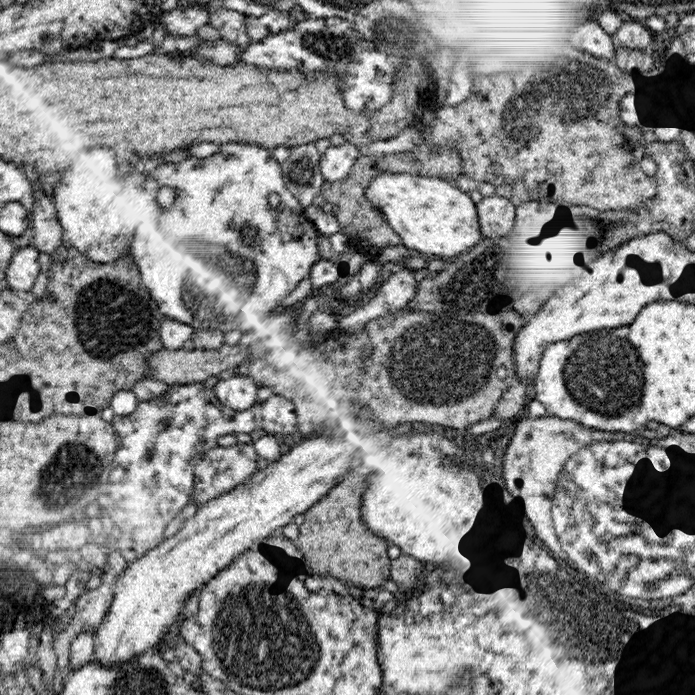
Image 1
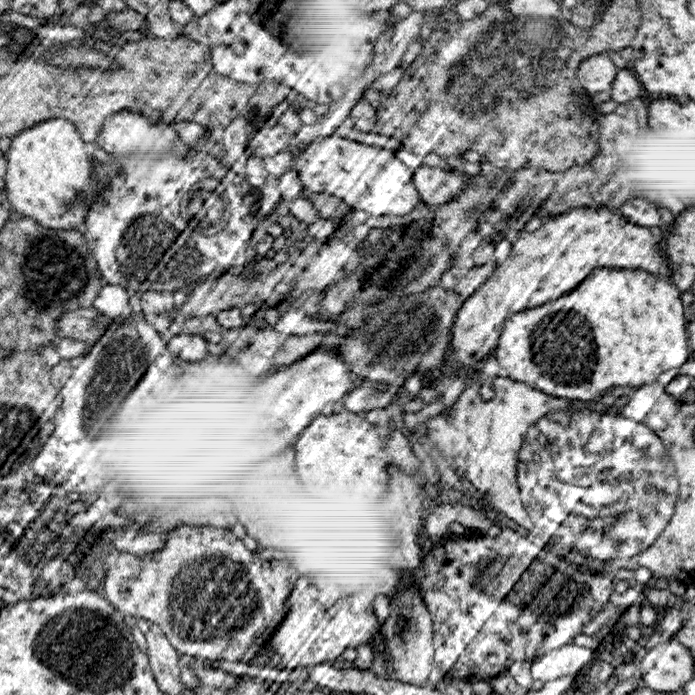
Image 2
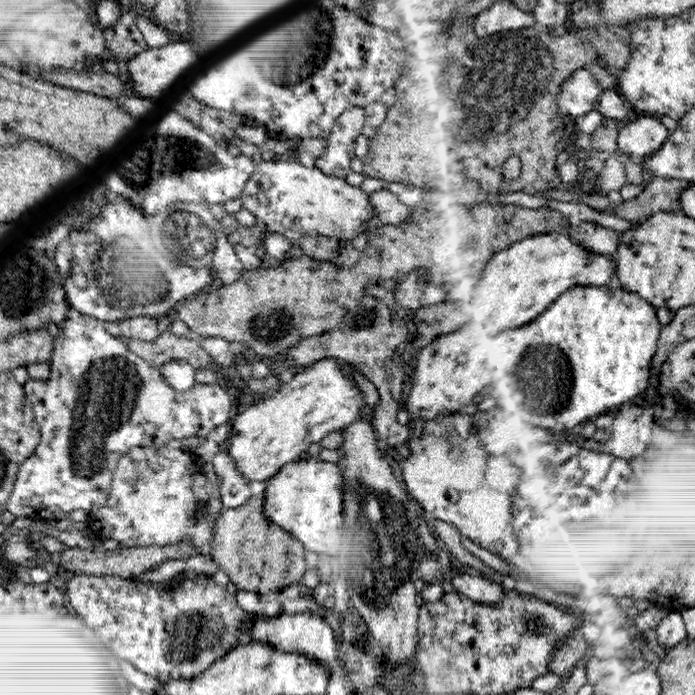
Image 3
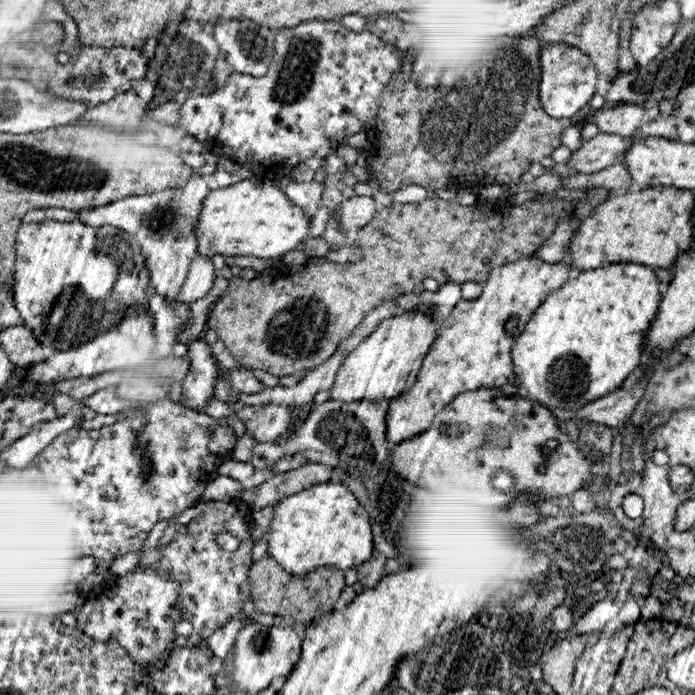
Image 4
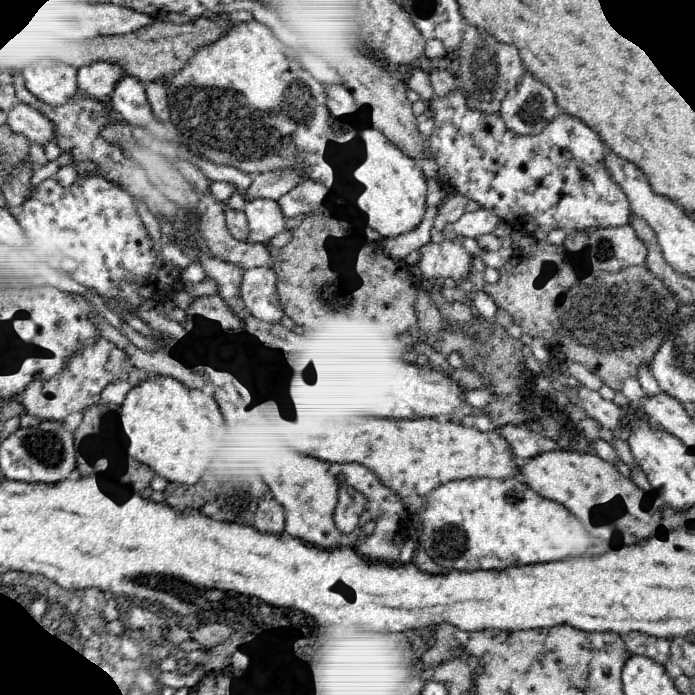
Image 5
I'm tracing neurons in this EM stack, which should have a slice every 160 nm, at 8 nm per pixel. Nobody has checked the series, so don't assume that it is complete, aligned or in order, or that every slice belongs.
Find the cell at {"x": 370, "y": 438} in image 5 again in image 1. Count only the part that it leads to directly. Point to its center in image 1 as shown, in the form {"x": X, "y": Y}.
{"x": 613, "y": 288}

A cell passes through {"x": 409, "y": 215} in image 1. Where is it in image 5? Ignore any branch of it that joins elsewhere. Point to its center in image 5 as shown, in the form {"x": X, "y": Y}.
{"x": 208, "y": 99}

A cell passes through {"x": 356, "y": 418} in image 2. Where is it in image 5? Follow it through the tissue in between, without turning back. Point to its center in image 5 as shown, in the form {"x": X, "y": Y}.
{"x": 176, "y": 432}

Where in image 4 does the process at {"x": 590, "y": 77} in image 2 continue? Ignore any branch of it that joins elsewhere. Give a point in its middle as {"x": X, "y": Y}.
{"x": 569, "y": 78}

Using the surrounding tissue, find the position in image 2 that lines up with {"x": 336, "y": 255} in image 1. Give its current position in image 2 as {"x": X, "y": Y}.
{"x": 291, "y": 225}

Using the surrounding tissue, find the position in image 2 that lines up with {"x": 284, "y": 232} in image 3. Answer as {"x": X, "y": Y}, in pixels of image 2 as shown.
{"x": 300, "y": 198}

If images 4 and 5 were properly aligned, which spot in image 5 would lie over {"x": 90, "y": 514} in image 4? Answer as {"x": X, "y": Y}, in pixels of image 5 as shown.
{"x": 62, "y": 237}

